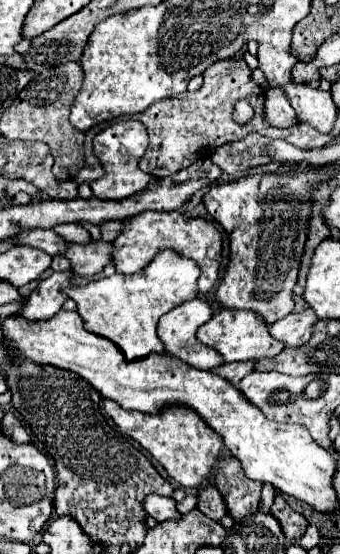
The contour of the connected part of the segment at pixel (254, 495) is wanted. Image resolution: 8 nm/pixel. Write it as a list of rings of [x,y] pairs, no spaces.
[[[224,453],[216,467],[216,489],[224,497],[228,515],[234,521],[240,521],[244,515],[258,511],[262,483],[252,481],[242,471],[236,457]]]

